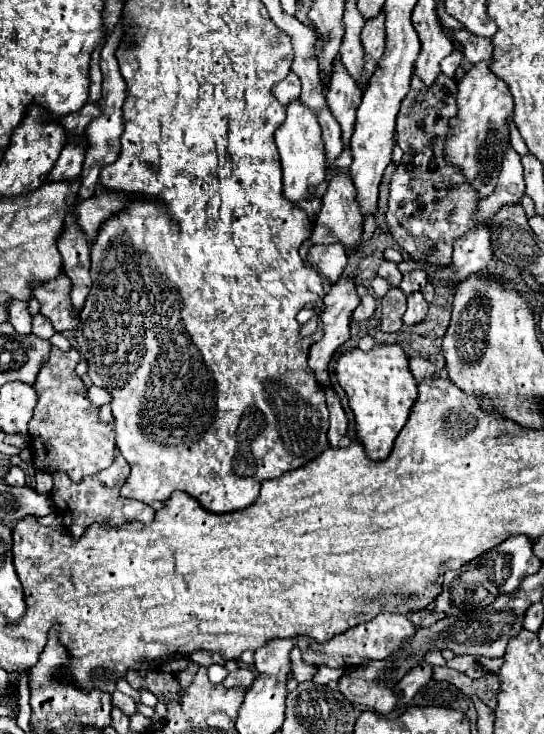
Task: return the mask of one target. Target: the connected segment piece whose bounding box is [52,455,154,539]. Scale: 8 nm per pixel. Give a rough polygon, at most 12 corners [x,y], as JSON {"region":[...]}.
{"region":[[122,455],[72,483],[54,475],[52,501],[78,539],[88,525],[150,523],[154,509],[120,495]]}

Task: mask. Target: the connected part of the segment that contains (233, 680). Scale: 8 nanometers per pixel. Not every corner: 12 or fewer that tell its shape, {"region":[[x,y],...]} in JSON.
{"region":[[246,667],[228,673],[222,685],[248,689],[254,673]]}

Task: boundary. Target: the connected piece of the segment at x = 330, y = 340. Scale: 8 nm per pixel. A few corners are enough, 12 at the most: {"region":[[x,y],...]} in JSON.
{"region":[[352,277],[324,295],[322,339],[308,365],[330,385],[328,363],[350,339],[350,317],[360,297]]}

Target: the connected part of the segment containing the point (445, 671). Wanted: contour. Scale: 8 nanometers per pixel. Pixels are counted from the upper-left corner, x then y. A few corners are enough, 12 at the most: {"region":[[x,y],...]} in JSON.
{"region":[[432,667],[432,679],[456,685],[496,709],[496,675],[470,679],[450,667]]}

